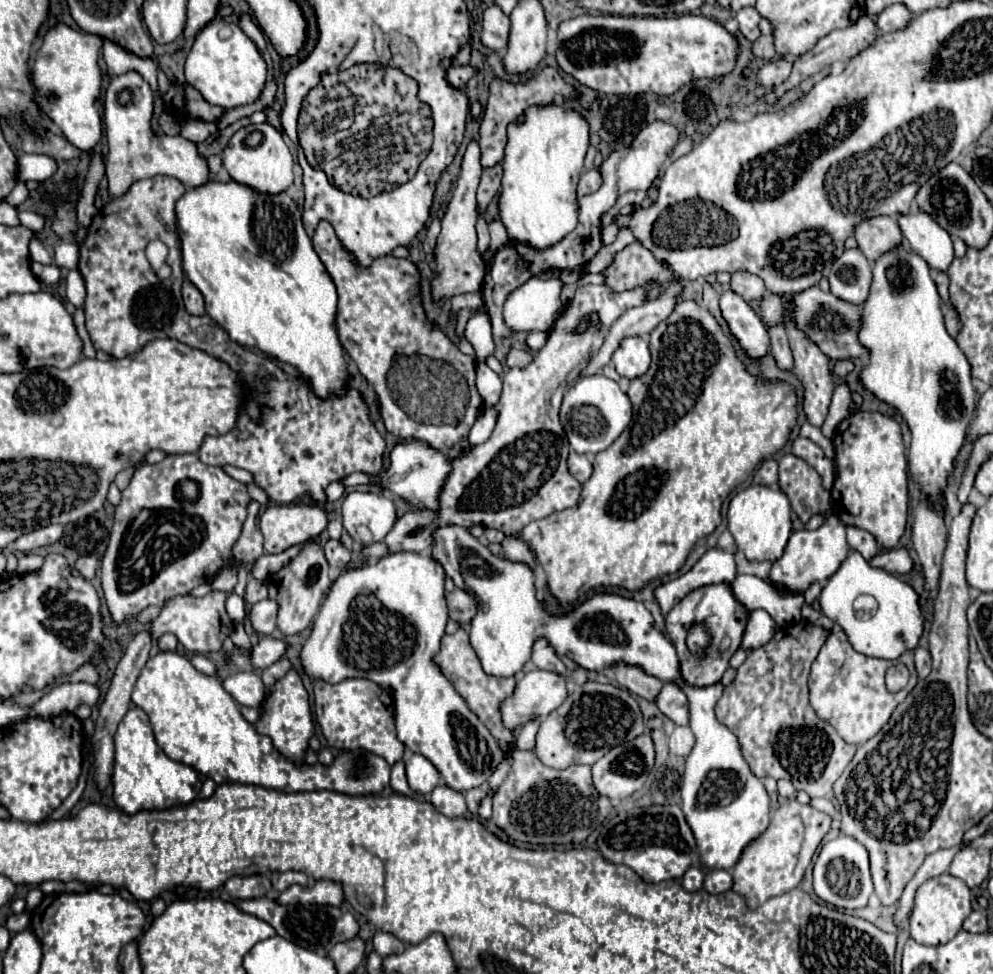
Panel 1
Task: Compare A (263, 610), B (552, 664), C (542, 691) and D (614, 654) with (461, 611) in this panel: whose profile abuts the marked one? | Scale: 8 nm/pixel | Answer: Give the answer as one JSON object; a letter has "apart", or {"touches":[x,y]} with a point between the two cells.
{"A":"apart","B":"apart","C":"apart","D":{"touches":[474,598]}}

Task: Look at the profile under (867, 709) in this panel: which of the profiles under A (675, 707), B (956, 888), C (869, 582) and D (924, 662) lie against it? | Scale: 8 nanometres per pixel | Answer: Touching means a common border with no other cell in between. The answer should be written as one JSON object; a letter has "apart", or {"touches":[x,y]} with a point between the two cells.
{"A":"apart","B":"apart","C":{"touches":[868,655]},"D":{"touches":[914,666]}}

